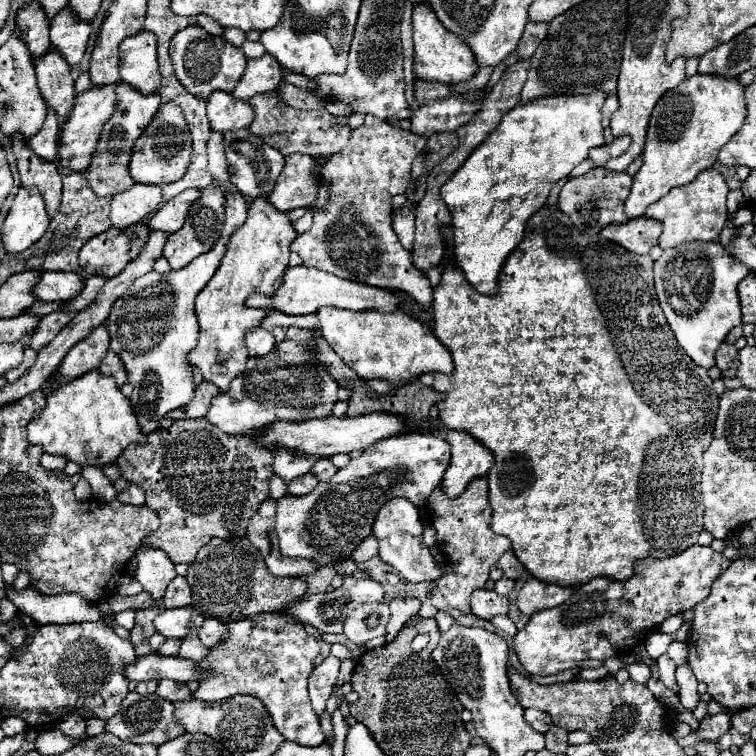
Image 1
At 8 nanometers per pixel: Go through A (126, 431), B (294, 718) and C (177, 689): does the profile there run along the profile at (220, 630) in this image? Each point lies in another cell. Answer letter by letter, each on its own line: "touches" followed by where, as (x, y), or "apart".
A: apart
B: touches (225, 638)
C: apart

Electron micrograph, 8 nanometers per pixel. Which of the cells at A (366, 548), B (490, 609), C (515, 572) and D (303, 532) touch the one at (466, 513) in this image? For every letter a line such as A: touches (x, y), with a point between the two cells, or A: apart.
A: apart
B: touches (470, 597)
C: touches (503, 554)
D: touches (430, 495)

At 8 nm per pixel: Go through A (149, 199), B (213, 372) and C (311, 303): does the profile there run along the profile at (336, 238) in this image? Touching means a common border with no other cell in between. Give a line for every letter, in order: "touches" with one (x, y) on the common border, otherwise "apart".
A: apart
B: touches (292, 242)
C: touches (345, 278)

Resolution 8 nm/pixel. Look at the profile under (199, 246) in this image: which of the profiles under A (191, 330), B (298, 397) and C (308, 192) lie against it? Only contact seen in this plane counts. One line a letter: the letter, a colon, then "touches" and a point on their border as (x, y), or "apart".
A: touches (214, 243)
B: apart
C: apart

